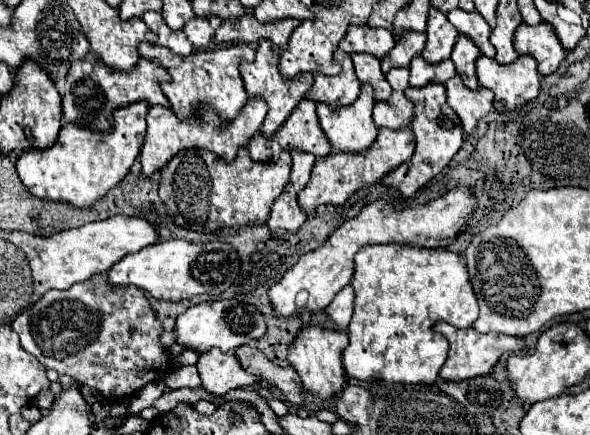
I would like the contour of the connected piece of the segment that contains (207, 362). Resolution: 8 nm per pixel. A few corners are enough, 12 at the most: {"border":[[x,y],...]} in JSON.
{"border":[[204,352],[202,388],[216,396],[262,378],[242,368],[236,352]]}

